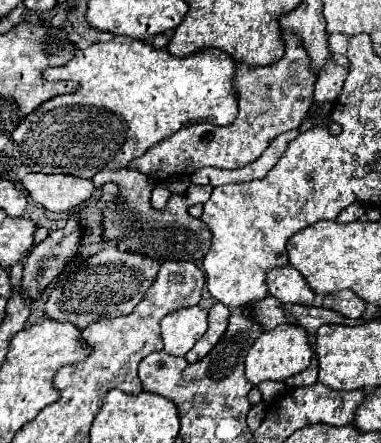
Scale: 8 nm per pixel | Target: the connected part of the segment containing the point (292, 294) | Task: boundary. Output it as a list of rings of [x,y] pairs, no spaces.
[[[293,267],[269,271],[267,285],[269,285],[269,293],[277,297],[281,303],[313,305],[315,301],[315,291],[309,289],[307,281]]]

